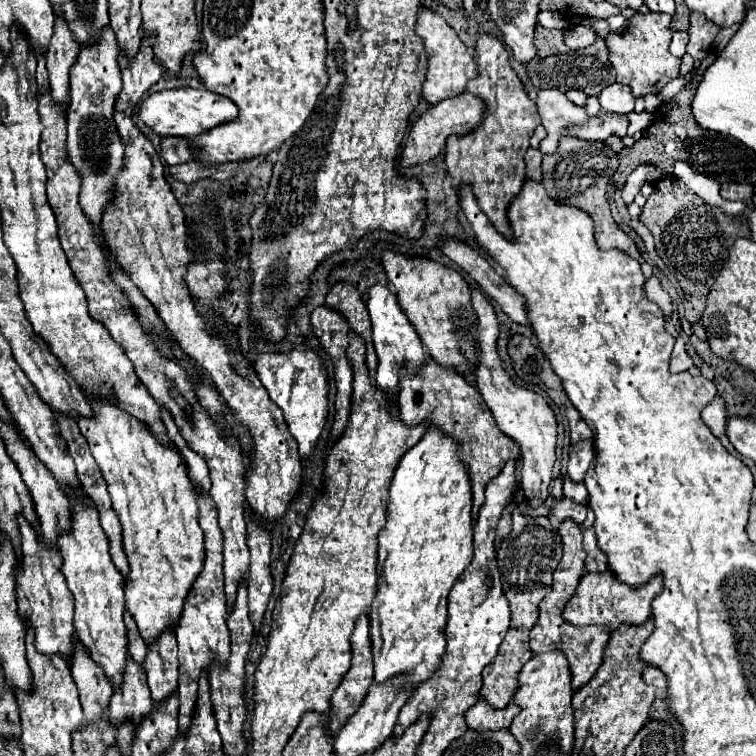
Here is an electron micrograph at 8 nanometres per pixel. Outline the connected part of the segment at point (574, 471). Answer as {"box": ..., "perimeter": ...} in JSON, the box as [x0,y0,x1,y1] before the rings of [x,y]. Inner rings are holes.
{"box":[568,440,594,482],"perimeter":[[[582,440],[572,446],[570,450],[570,462],[568,462],[568,476],[574,482],[582,482],[586,476],[586,470],[594,458],[592,440]]]}

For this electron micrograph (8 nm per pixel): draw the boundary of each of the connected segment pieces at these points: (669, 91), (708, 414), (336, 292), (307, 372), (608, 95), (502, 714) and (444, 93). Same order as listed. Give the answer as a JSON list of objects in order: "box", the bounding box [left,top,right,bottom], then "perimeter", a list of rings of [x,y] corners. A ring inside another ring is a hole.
[{"box":[658,72,694,102],"perimeter":[[[690,72],[690,74],[686,74],[684,78],[675,78],[674,80],[670,80],[670,82],[668,82],[668,84],[662,88],[662,92],[658,94],[658,98],[660,98],[662,102],[666,102],[666,100],[674,98],[674,96],[676,96],[676,94],[678,94],[678,92],[680,92],[684,86],[686,86],[686,82],[688,82],[692,76],[694,76],[694,74]]]},{"box":[702,396,738,456],"perimeter":[[[716,396],[704,410],[702,410],[702,420],[706,422],[706,426],[712,430],[712,434],[724,444],[724,448],[732,454],[738,456],[738,452],[734,450],[734,446],[730,444],[728,436],[726,436],[726,406],[724,400],[720,396]]]},{"box":[326,282,378,386],"perimeter":[[[340,282],[336,286],[332,286],[332,290],[328,292],[326,296],[326,306],[336,310],[338,314],[344,316],[344,320],[348,322],[348,326],[364,338],[366,342],[366,366],[368,366],[368,372],[370,372],[370,382],[372,386],[376,384],[374,382],[374,376],[376,376],[376,366],[378,366],[378,358],[376,358],[376,352],[374,352],[374,344],[372,344],[372,328],[370,328],[370,316],[368,316],[368,310],[366,310],[366,304],[362,300],[362,296],[358,294],[358,290],[348,282]]]},{"box":[256,346,328,458],"perimeter":[[[306,346],[286,354],[262,354],[256,362],[256,372],[270,398],[282,408],[288,428],[298,442],[300,456],[308,458],[316,446],[328,414],[328,380],[318,354]]]},{"box":[598,84,634,114],"perimeter":[[[610,84],[598,94],[600,106],[610,112],[630,114],[634,110],[634,96],[628,86],[624,84]]]},{"box":[466,704,520,730],"perimeter":[[[474,704],[466,714],[466,724],[472,730],[502,730],[502,728],[510,728],[512,718],[520,712],[520,708],[516,708],[516,704],[508,704],[504,710],[496,712],[494,708],[488,708],[488,704]]]},{"box":[416,10,476,104],"perimeter":[[[420,10],[416,22],[416,34],[424,40],[426,54],[428,54],[428,74],[424,80],[424,100],[430,104],[438,104],[440,100],[460,96],[466,90],[468,80],[476,78],[476,62],[472,52],[462,44],[458,34],[444,22],[438,12]]]}]

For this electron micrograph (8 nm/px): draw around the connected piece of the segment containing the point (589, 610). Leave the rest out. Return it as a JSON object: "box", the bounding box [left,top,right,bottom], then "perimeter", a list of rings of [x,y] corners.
{"box":[564,572,662,632],"perimeter":[[[596,572],[596,574],[586,574],[578,588],[576,594],[572,596],[572,600],[566,604],[564,608],[564,620],[572,626],[588,626],[588,624],[596,624],[596,626],[606,626],[608,632],[618,630],[622,624],[644,624],[650,618],[650,602],[654,600],[656,594],[662,592],[662,580],[660,576],[654,576],[648,584],[644,584],[642,588],[630,588],[622,582],[618,582],[616,578],[612,578],[612,572]]]}

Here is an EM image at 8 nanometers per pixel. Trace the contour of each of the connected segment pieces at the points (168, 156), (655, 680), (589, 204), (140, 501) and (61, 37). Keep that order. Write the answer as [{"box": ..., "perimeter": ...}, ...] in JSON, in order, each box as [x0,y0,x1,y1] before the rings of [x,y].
[{"box":[160,138,194,166],"perimeter":[[[162,138],[160,150],[162,150],[162,158],[168,166],[186,164],[194,158],[188,138]]]},{"box":[643,666,667,690],"perimeter":[[[649,666],[643,671],[643,679],[648,685],[656,687],[658,690],[665,690],[667,686],[666,676],[658,668]]]},{"box":[542,136,642,262],"perimeter":[[[566,136],[560,142],[560,148],[552,156],[544,156],[542,160],[542,184],[548,192],[548,196],[558,202],[558,204],[568,204],[574,208],[584,210],[586,214],[592,216],[594,220],[594,234],[600,250],[622,250],[634,260],[642,262],[642,256],[636,248],[636,244],[618,228],[610,214],[610,206],[606,200],[606,188],[610,184],[612,172],[618,168],[618,154],[604,142],[586,142],[586,140],[576,140],[572,136]]]},{"box":[78,398,204,646],"perimeter":[[[88,398],[94,408],[94,418],[78,420],[82,436],[88,440],[90,452],[98,462],[104,480],[108,482],[108,492],[112,498],[112,508],[116,510],[124,528],[124,552],[130,560],[130,576],[124,588],[126,608],[132,612],[144,642],[150,646],[156,636],[168,628],[174,628],[184,606],[196,574],[200,574],[204,564],[204,532],[198,526],[196,498],[192,496],[192,484],[186,476],[186,466],[180,454],[172,448],[164,448],[134,416],[122,412],[108,400]]]},{"box":[48,16,80,108],"perimeter":[[[56,16],[54,34],[48,44],[48,78],[50,78],[50,94],[56,104],[62,108],[68,106],[68,76],[70,68],[76,62],[76,52],[80,50],[80,42],[74,38],[68,22],[62,16]]]}]

